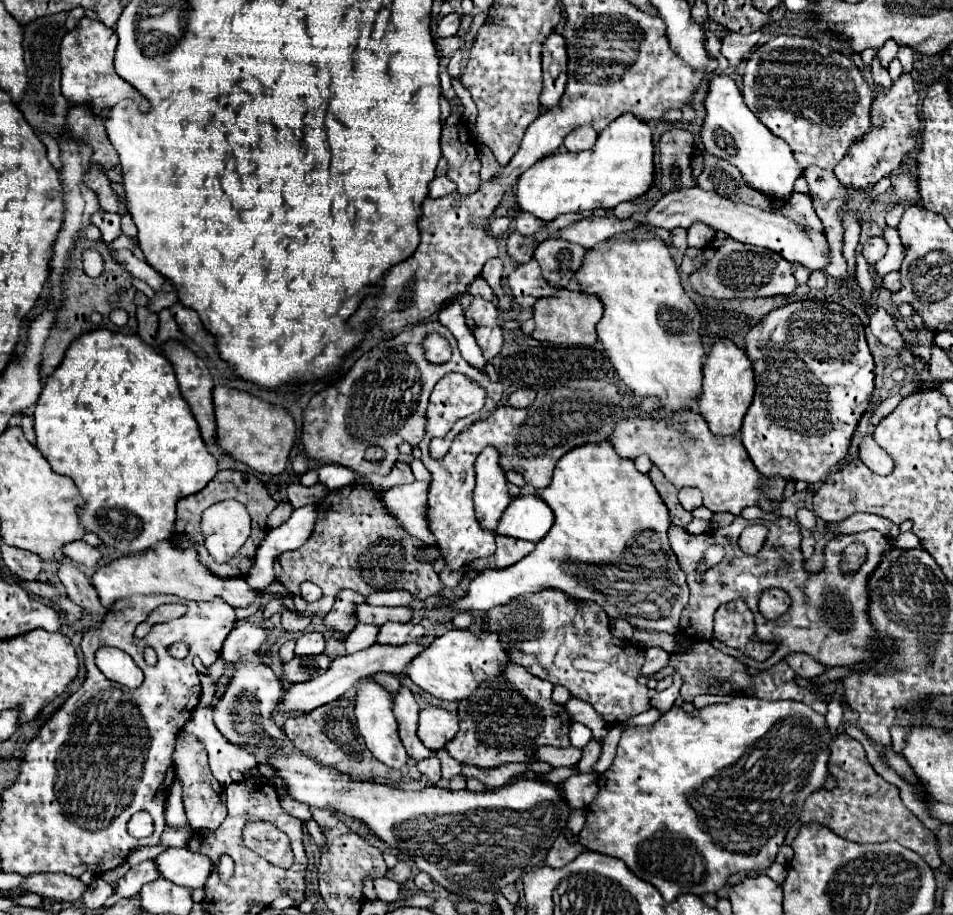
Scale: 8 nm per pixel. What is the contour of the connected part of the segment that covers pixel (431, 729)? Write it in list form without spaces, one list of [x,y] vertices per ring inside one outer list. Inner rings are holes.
[[[428,706],[420,710],[420,722],[418,722],[418,738],[422,744],[430,750],[442,750],[458,732],[458,716],[436,708]]]

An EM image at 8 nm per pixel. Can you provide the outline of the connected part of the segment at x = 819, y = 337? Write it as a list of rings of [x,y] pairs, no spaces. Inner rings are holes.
[[[792,302],[772,310],[760,324],[750,328],[744,350],[748,358],[752,358],[756,394],[744,416],[742,444],[754,468],[770,478],[780,476],[784,480],[804,480],[808,484],[822,482],[828,470],[846,456],[858,420],[868,408],[874,392],[874,358],[868,350],[860,318],[834,302]]]

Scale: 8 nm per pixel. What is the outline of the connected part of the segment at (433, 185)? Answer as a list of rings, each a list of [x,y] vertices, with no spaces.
[[[436,176],[430,182],[430,198],[444,198],[456,190],[456,184],[448,176]]]

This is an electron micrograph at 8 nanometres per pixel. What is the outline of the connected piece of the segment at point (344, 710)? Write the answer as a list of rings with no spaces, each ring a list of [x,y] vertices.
[[[336,700],[332,704],[312,710],[310,714],[288,718],[284,732],[298,752],[312,756],[316,762],[320,762],[328,768],[336,768],[340,774],[350,776],[350,780],[370,780],[370,778],[378,778],[378,776],[390,778],[394,782],[400,780],[400,770],[392,770],[392,768],[384,766],[366,748],[366,744],[360,738],[360,732],[356,728],[352,700]]]

